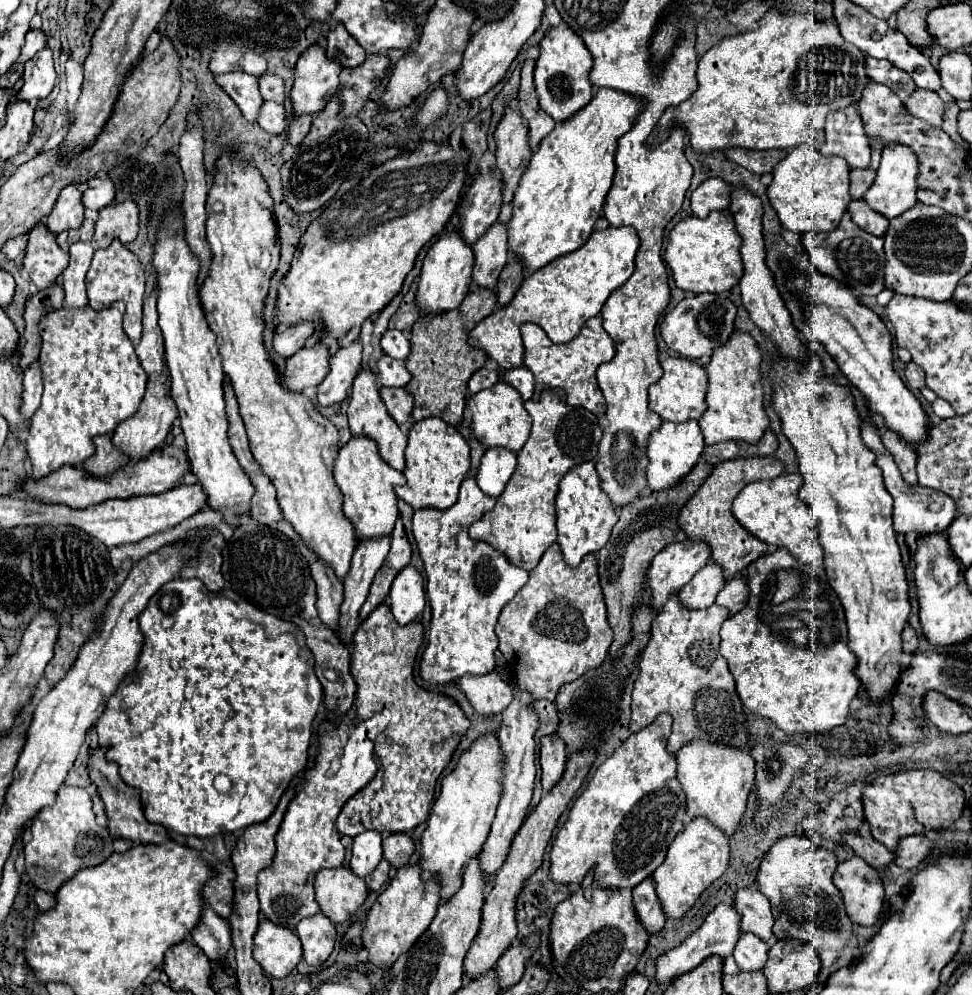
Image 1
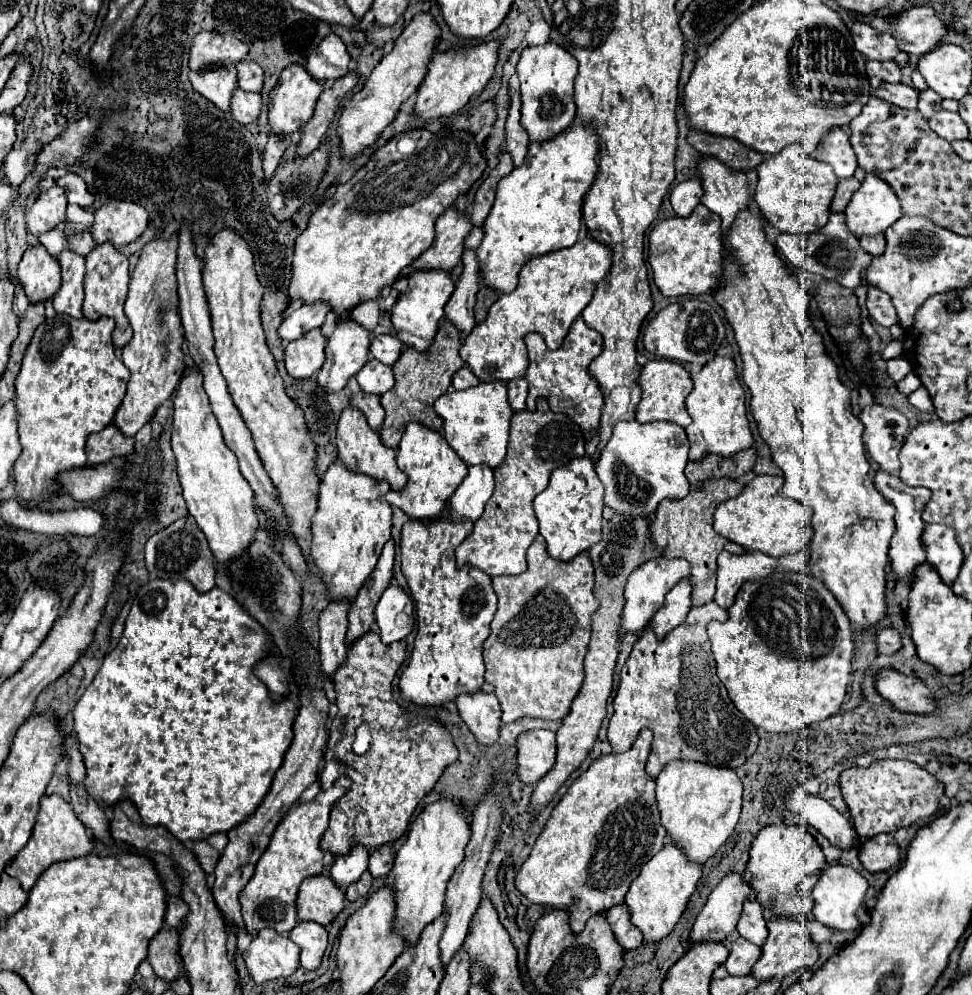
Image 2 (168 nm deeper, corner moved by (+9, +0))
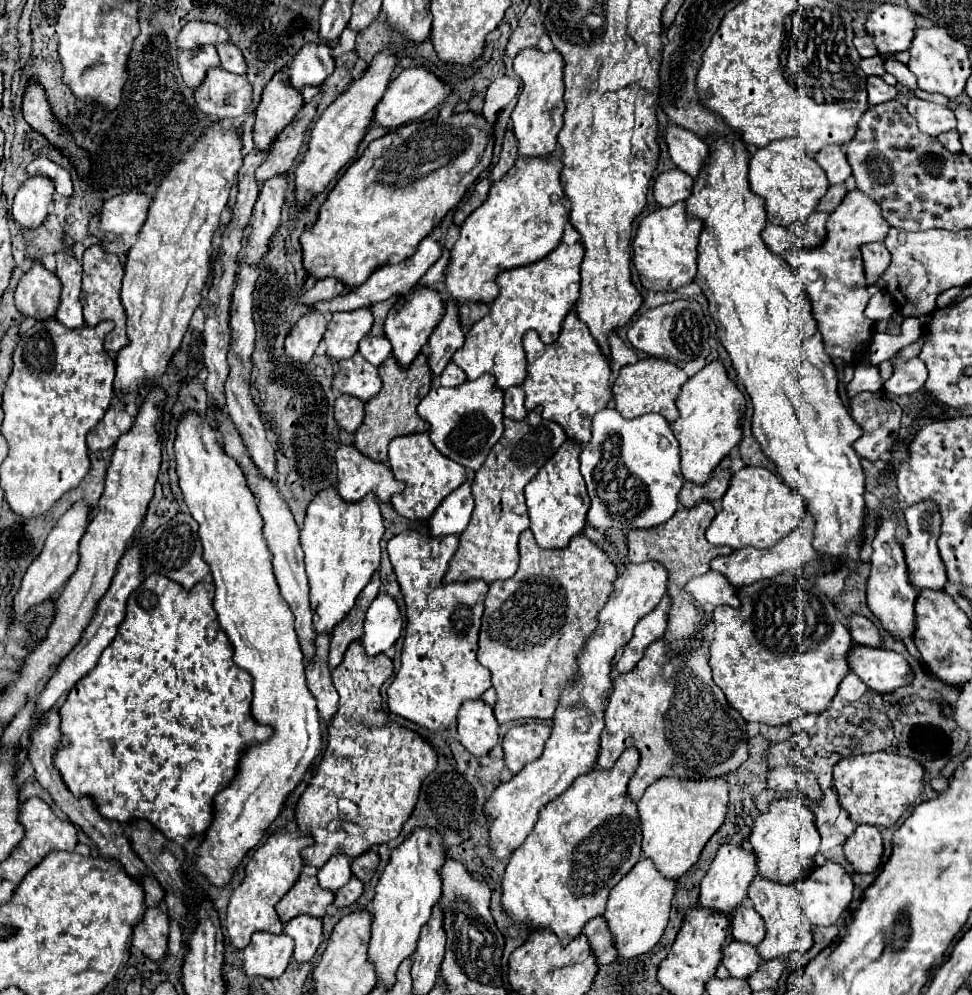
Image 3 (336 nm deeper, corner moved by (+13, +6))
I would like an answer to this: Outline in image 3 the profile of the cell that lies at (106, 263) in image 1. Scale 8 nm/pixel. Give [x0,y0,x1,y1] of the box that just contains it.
[80,243,128,353]

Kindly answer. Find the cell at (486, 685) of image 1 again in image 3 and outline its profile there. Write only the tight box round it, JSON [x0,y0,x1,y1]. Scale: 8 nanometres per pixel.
[458,701,500,757]

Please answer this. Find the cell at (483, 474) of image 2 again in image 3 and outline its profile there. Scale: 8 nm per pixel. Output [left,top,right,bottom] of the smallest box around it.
[428,475,474,537]

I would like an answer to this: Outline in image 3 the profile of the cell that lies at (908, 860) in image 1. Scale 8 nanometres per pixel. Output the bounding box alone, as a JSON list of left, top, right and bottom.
[844,825,882,873]

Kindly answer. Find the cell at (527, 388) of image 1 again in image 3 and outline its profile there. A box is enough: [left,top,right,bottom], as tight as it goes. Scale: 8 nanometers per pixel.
[504,387,526,421]

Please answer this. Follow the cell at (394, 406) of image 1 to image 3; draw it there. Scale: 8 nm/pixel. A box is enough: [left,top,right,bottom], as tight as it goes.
[334,397,364,433]

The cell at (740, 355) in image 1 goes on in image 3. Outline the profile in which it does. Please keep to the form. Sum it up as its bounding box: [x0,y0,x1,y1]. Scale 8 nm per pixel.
[670,361,744,485]

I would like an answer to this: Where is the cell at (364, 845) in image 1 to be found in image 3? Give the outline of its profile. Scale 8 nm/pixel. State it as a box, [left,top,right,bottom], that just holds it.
[318,853,352,893]

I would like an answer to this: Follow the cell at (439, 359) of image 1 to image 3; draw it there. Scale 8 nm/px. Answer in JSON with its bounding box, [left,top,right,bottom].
[352,353,432,463]

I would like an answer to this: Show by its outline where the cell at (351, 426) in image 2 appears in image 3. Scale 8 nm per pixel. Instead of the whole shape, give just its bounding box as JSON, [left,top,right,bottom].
[338,445,404,503]

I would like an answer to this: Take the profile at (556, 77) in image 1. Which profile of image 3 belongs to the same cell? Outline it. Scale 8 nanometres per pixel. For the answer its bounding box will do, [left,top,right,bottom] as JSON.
[512,49,564,157]

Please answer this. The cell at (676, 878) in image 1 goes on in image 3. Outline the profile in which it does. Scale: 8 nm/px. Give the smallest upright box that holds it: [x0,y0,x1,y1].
[604,859,676,959]

